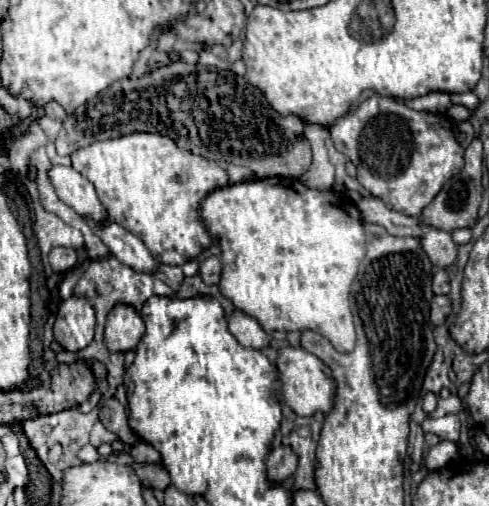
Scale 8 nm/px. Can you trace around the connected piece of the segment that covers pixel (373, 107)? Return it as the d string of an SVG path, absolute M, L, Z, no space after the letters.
M373 94L355 112L349 112L331 124L331 140L335 148L345 154L357 166L359 184L373 196L381 198L387 208L397 210L405 216L417 218L421 210L437 196L443 184L461 172L463 168L463 148L455 140L451 122L445 116L435 116L431 112L415 112L393 98Z

